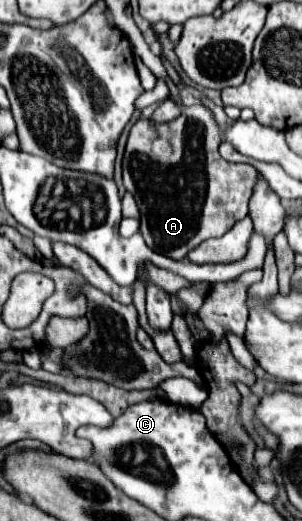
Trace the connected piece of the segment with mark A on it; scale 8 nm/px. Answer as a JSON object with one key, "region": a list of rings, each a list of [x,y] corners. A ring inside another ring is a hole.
{"region":[[[188,106],[176,120],[162,126],[150,120],[138,120],[132,126],[122,160],[124,186],[138,202],[140,232],[154,252],[184,260],[200,242],[222,236],[248,214],[258,170],[250,164],[226,162],[218,154],[220,142],[220,128],[204,106]]]}

